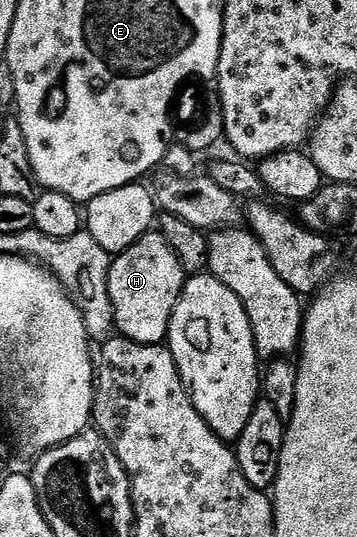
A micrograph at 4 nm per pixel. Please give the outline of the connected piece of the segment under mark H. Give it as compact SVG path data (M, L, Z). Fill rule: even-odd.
M149 231L143 234L123 253L117 254L110 262L110 274L108 275L108 295L112 299L112 311L114 312L114 324L117 332L136 343L144 343L145 345L163 344L170 331L172 311L180 299L182 288L186 285L187 276L188 274L182 268L176 251L158 231Z

